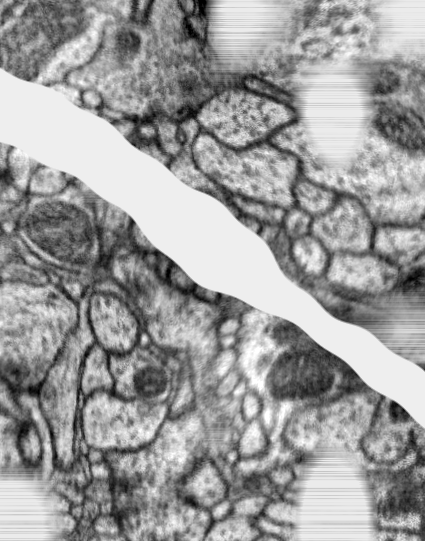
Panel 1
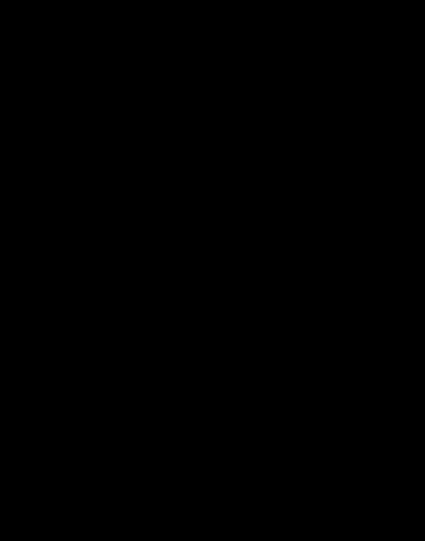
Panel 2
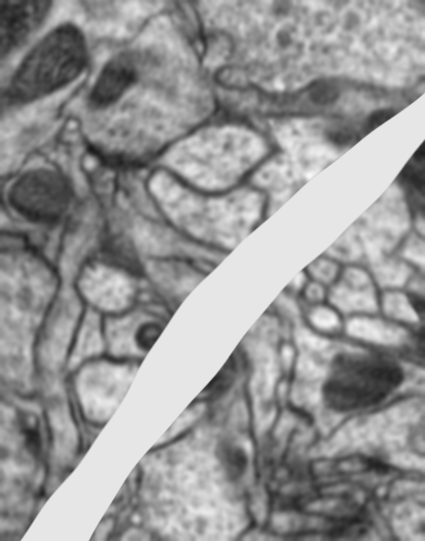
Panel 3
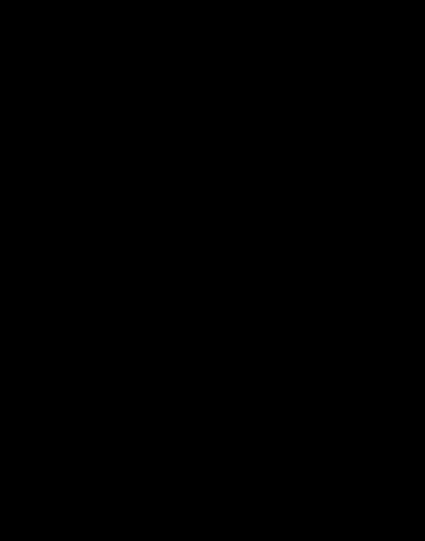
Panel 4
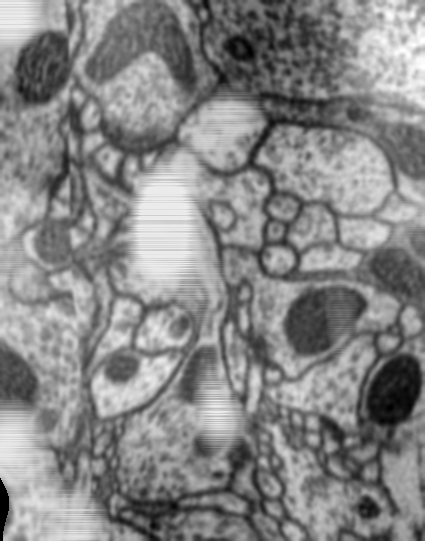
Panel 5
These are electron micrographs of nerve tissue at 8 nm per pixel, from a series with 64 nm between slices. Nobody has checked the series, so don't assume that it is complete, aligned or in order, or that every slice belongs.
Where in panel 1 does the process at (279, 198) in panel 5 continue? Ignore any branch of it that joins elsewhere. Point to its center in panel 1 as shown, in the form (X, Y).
(313, 198)

